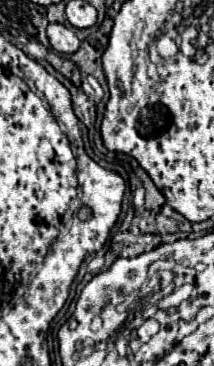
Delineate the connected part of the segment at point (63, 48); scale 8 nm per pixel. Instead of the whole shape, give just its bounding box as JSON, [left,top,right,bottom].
[46,22,80,54]

